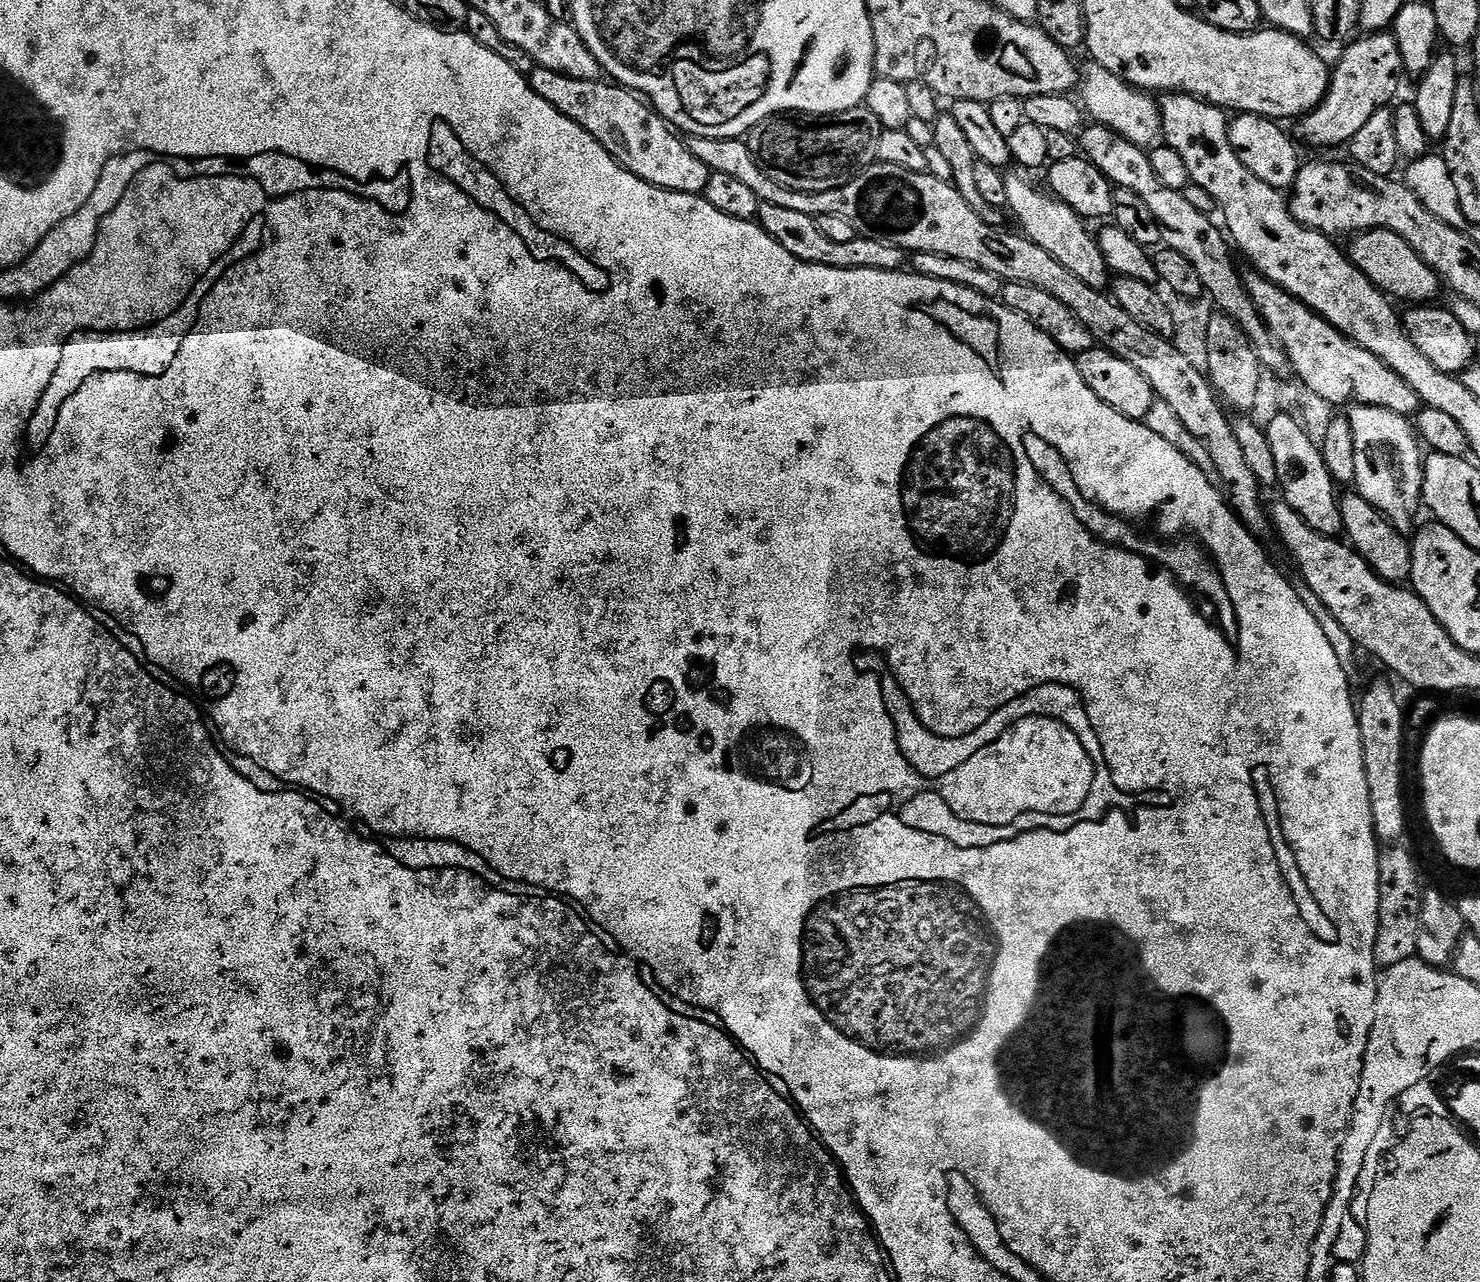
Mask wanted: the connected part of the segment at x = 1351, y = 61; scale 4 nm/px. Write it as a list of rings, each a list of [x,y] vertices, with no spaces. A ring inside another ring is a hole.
[[[1368,34],[1365,40],[1351,44],[1343,49],[1344,57],[1337,62],[1336,68],[1334,64],[1327,96],[1319,101],[1315,111],[1299,121],[1301,138],[1316,148],[1347,145],[1352,136],[1370,122],[1372,115],[1387,105],[1384,103],[1395,94],[1396,83],[1402,77],[1404,64],[1392,34]]]

